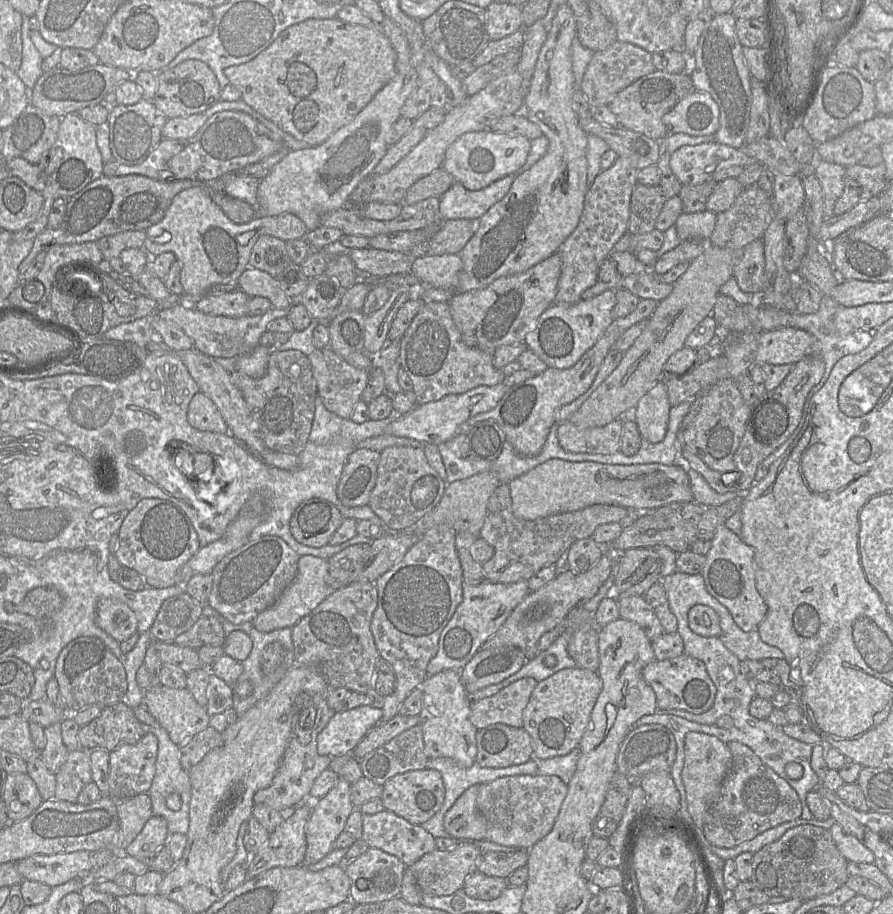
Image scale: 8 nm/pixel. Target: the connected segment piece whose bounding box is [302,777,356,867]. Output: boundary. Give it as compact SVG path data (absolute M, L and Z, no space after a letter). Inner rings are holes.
M339 777L334 787L314 801L305 826L306 852L302 866L308 867L334 849L334 842L344 831L346 821L356 808L351 801L351 784Z

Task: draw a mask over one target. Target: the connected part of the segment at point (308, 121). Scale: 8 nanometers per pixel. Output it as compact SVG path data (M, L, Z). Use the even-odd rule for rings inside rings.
M337 17L332 19L308 19L285 29L265 50L252 60L224 69L229 84L241 92L241 99L256 112L275 123L284 132L292 135L309 146L317 146L328 139L335 131L351 122L355 116L371 101L376 93L389 83L396 75L397 55L389 39L379 26L366 27L344 22Z

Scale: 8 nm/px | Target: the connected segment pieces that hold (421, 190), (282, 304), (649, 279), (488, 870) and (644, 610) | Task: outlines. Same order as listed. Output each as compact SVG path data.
M440 167L412 184L401 205L415 204L430 197L440 197L454 182L453 176Z
M248 266L240 275L237 282L237 288L246 293L250 298L257 296L267 298L272 303L273 307L277 309L288 309L292 306L293 301L298 301L291 300L282 290L279 282L269 273L251 266Z
M649 269L643 274L623 277L620 288L630 291L640 299L653 299L660 302L671 293L673 286L661 282Z
M528 851L485 852L477 859L477 871L487 876L507 879L516 869L527 866Z
M628 596L616 599L620 617L638 624L650 641L664 633L657 615L644 596Z

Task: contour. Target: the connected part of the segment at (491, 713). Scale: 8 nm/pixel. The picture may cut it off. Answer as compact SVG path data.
M532 677L519 679L491 697L471 706L471 723L479 730L489 725L503 723L523 727L523 711L538 681Z

